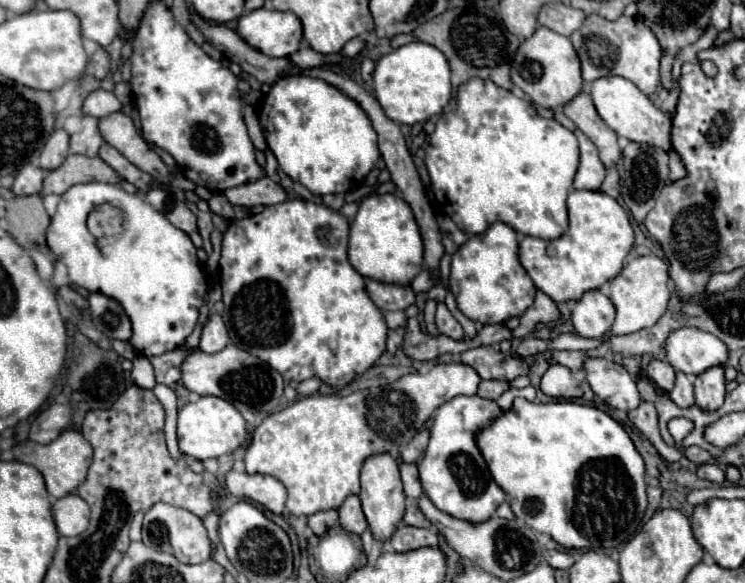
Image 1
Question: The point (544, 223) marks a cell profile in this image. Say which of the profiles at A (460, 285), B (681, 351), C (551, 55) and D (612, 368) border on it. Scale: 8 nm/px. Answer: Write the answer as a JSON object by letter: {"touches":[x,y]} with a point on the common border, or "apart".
{"A":{"touches":[492,224]},"B":"apart","C":{"touches":[528,99]},"D":"apart"}

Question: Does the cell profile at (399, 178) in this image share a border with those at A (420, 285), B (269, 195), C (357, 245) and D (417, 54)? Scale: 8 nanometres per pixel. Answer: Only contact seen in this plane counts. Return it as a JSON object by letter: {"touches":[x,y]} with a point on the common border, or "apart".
{"A":{"touches":[429,274]},"B":"apart","C":{"touches":[416,224]},"D":{"touches":[384,110]}}

